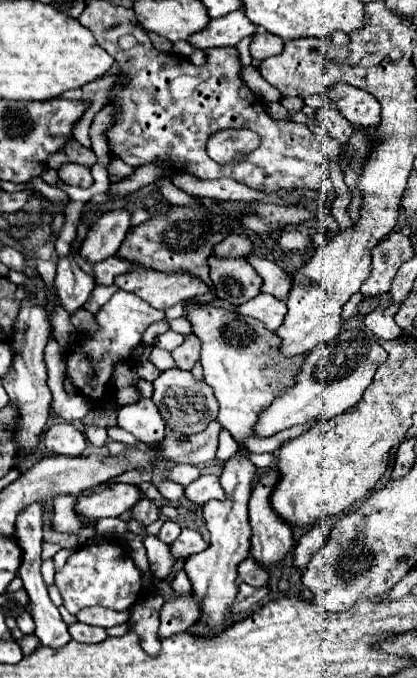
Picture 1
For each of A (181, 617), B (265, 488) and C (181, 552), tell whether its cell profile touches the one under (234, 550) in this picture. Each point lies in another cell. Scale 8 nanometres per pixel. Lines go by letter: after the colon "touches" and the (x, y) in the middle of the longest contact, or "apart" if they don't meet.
A: touches (200, 603)
B: touches (248, 513)
C: touches (198, 553)

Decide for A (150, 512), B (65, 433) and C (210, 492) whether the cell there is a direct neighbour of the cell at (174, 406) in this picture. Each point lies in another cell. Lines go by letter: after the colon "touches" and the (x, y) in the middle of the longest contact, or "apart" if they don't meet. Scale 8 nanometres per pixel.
A: apart
B: apart
C: apart

